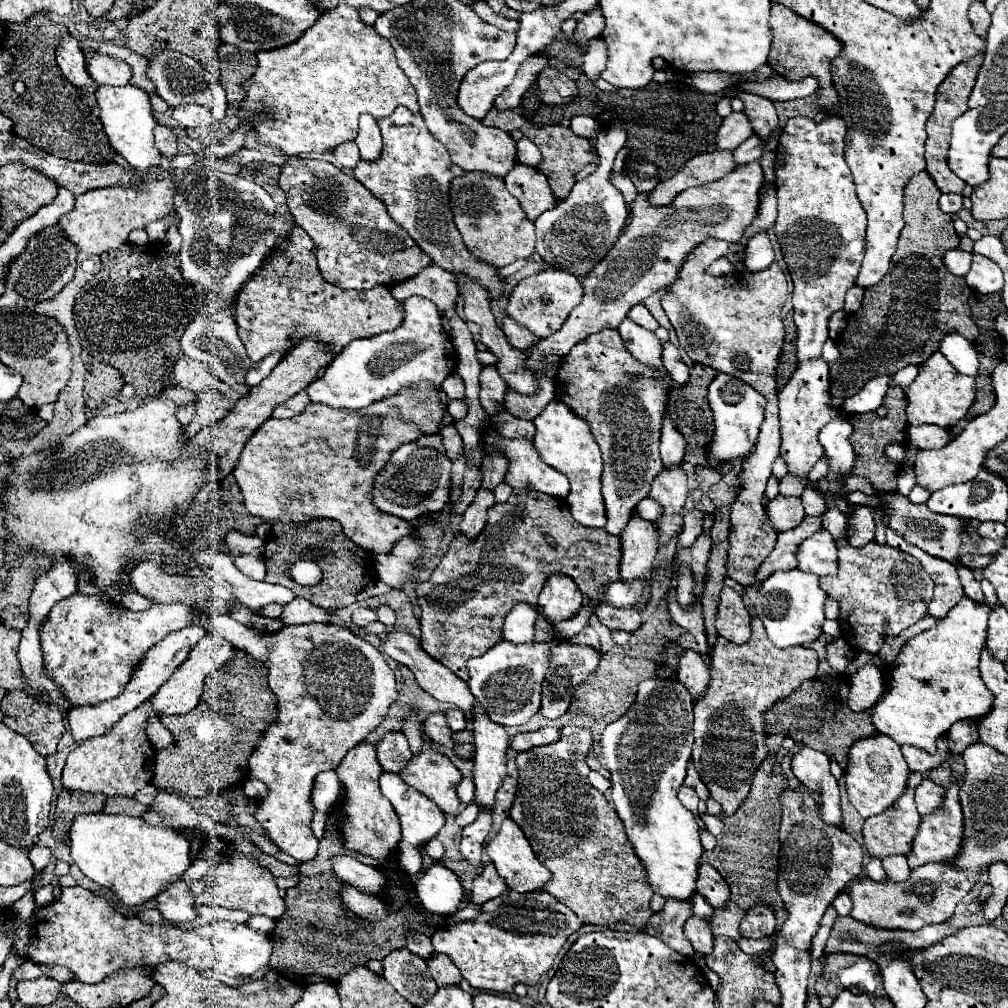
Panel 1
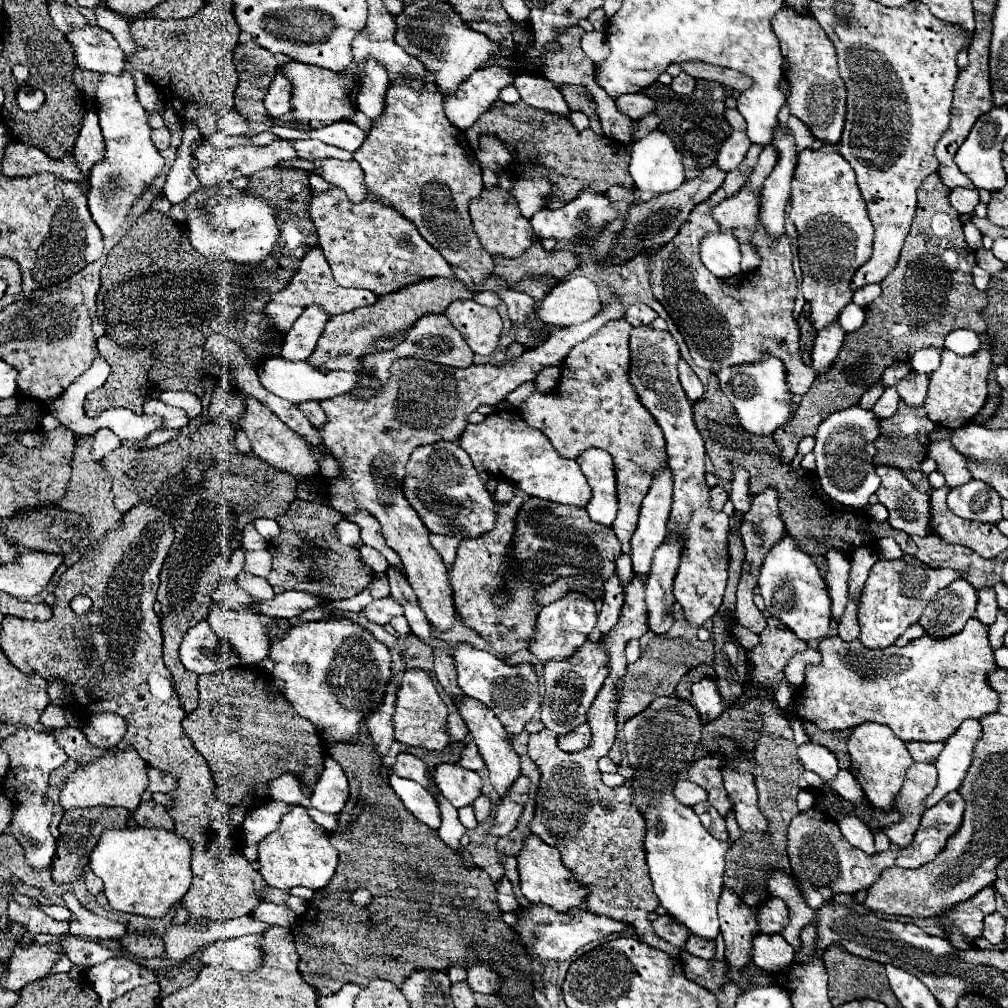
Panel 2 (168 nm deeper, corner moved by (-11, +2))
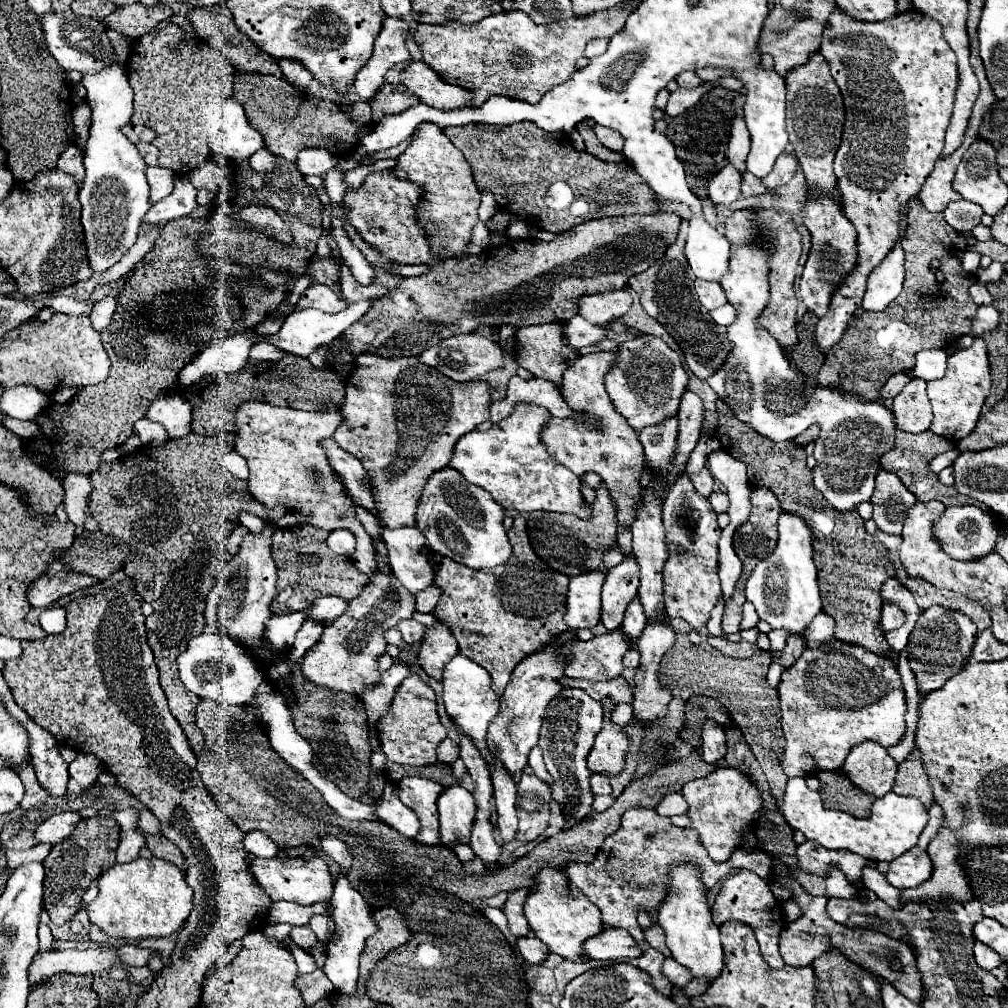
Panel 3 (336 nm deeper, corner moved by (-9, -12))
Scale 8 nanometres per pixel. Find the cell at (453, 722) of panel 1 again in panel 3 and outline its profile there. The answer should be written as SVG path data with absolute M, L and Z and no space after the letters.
M446 738L440 746L438 746L438 762L444 762L444 764L452 764L456 758L458 758L458 744L450 738Z

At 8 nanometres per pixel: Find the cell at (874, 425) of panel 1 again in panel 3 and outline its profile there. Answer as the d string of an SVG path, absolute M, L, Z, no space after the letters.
M898 430L898 440L896 440L896 446L886 452L880 460L882 464L882 470L886 472L894 472L902 482L904 486L918 498L918 500L938 500L942 502L944 506L964 506L964 504L974 504L974 506L980 506L984 510L990 512L990 508L982 506L980 502L972 502L972 498L966 498L962 494L958 494L958 490L954 486L944 486L940 480L938 480L938 474L934 474L930 470L930 460L940 454L940 452L946 452L946 450L952 450L956 444L926 430L926 432L920 432L920 434L908 434L908 432L902 432Z

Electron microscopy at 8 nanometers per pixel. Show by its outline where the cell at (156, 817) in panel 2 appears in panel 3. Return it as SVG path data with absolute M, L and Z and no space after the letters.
M146 836L146 846L150 848L150 852L166 862L172 862L174 866L178 866L182 872L186 872L186 860L182 856L182 852L178 850L178 846L174 846L170 840L166 840L164 836Z

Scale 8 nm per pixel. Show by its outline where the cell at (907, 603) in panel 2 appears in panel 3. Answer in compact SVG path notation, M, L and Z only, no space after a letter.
M884 604L882 606L882 628L884 628L884 632L888 632L892 628L900 628L902 624L904 624L904 612L894 604Z

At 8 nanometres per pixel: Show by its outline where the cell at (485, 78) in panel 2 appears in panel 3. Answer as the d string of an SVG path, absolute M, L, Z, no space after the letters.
M422 60L410 62L400 72L400 84L414 90L424 104L444 112L470 106L472 94L468 90L442 82L438 74L434 74L434 70L430 70L430 66L426 66Z

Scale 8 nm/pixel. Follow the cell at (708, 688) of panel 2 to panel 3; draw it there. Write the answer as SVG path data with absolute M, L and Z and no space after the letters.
M708 720L704 724L702 752L708 764L716 764L726 756L726 736L724 736L724 730L714 724L714 720Z

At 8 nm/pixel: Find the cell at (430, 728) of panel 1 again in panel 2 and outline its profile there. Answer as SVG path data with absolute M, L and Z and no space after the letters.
M408 670L402 676L402 684L398 688L398 698L396 698L396 710L392 716L392 726L394 726L394 736L398 742L408 744L408 746L424 746L428 750L442 750L450 744L448 736L448 708L442 702L440 694L436 692L430 676L422 670Z

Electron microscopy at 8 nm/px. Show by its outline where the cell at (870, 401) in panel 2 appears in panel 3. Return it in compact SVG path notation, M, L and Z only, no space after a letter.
M910 370L910 372L902 372L902 374L894 374L894 376L886 382L886 386L882 388L882 390L884 390L884 392L882 392L882 402L888 402L888 400L892 400L894 396L898 396L900 390L902 390L912 378L914 378L912 370Z

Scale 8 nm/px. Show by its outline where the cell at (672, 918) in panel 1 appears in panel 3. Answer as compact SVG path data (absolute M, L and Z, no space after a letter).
M654 922L650 928L644 930L644 938L652 948L660 950L664 956L670 956L670 950L666 948L666 942L664 942L664 930L662 930L662 926L658 922Z

